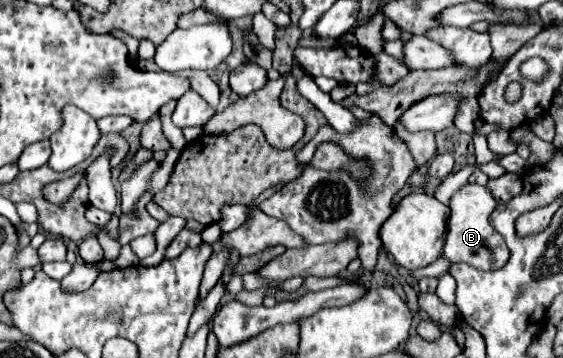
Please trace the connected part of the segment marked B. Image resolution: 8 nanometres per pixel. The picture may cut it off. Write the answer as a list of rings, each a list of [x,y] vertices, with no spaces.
[[[464,185],[458,193],[450,199],[450,217],[448,217],[448,237],[444,245],[444,257],[452,263],[472,263],[484,271],[492,271],[496,267],[504,267],[508,261],[508,247],[500,235],[496,235],[494,227],[490,225],[488,217],[496,209],[496,199],[492,197],[490,189],[484,185]]]

